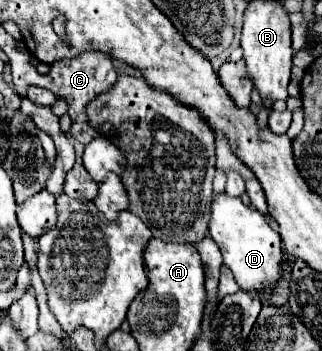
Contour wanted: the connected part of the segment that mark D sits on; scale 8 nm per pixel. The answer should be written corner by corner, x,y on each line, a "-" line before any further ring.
216,193
212,197
208,233
222,251
224,265
230,267
236,283
240,283
240,289
246,293
260,291
260,287
270,287
270,283
280,279
282,237
268,225
262,213
244,205
240,197
230,197
228,193

